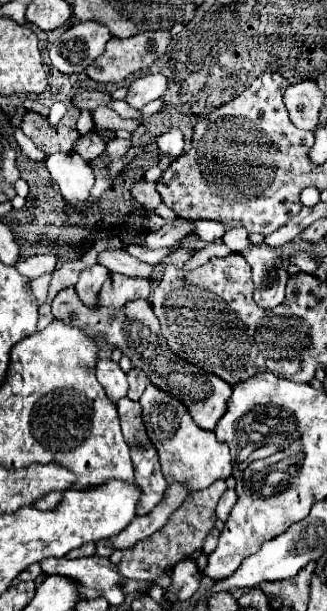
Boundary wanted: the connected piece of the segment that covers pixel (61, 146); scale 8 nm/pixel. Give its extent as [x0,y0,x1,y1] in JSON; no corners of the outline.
[21,108,79,156]

